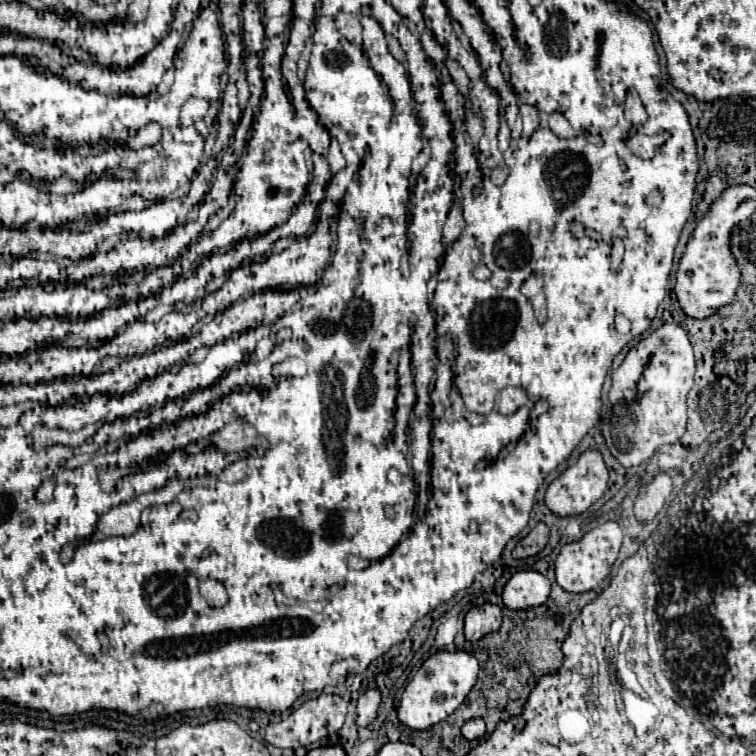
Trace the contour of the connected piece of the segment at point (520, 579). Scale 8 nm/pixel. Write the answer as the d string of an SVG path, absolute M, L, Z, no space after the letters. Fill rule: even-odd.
M520 571L506 583L502 599L512 611L544 605L550 595L550 581L538 571Z

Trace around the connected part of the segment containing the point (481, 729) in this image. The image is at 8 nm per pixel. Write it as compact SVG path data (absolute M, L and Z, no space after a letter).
M470 719L470 721L466 721L464 727L462 727L462 735L464 735L466 739L470 739L470 741L484 737L484 733L486 733L486 725L484 725L482 719Z

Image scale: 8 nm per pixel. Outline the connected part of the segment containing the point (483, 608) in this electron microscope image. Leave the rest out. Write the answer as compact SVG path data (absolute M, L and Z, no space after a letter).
M480 605L472 607L466 613L466 639L468 641L478 641L488 633L498 631L502 625L502 611L498 605Z

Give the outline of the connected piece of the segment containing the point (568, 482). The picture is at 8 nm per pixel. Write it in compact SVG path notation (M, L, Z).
M586 451L572 467L568 467L556 481L550 483L546 491L546 507L558 517L582 515L606 493L606 489L608 489L608 469L602 461L602 455L598 451Z

